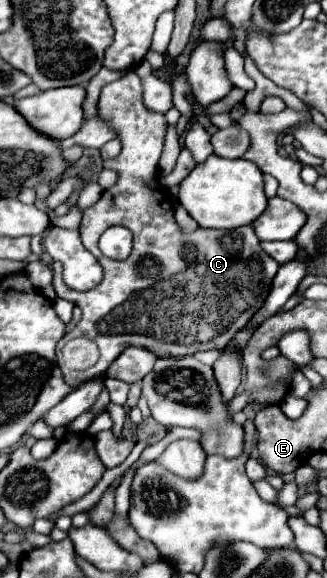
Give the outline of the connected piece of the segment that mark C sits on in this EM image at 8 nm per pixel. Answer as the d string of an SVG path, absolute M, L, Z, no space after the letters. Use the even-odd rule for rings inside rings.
M128 70L122 78L102 88L98 108L100 108L100 116L116 128L116 134L122 142L122 152L114 160L104 162L104 168L118 172L118 182L112 188L104 190L102 198L94 206L82 210L82 222L80 222L82 244L86 250L90 250L96 256L96 260L104 270L104 276L102 282L92 290L78 292L78 290L70 290L64 284L61 262L54 261L52 264L52 284L58 298L70 300L82 310L82 320L78 322L78 326L72 332L68 332L56 345L56 364L64 372L64 382L68 382L72 388L88 378L104 374L108 366L116 360L116 356L128 346L144 348L152 352L156 358L190 356L202 350L218 350L226 346L228 340L232 340L236 332L264 304L270 292L272 278L276 276L280 266L260 248L260 240L256 238L252 226L240 226L232 230L198 228L192 234L180 232L174 220L172 204L168 200L170 198L168 190L158 182L158 160L162 154L168 124L164 114L152 112L144 106L142 82L134 70ZM110 226L124 226L134 234L134 248L126 260L106 258L98 250L98 238Z

